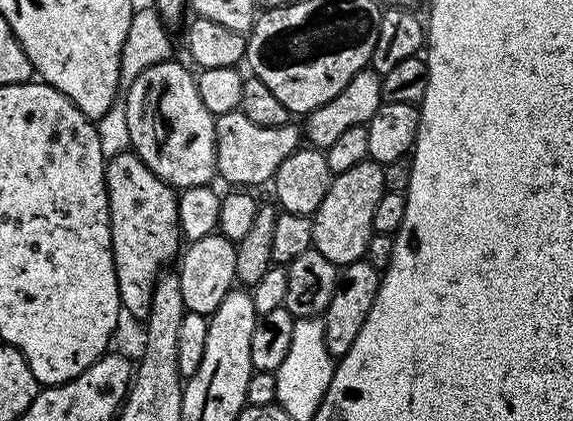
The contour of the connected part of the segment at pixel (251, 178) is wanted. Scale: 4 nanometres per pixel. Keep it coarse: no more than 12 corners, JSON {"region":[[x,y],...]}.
{"region":[[216,116],[216,175],[236,189],[275,179],[301,146],[295,122]]}

